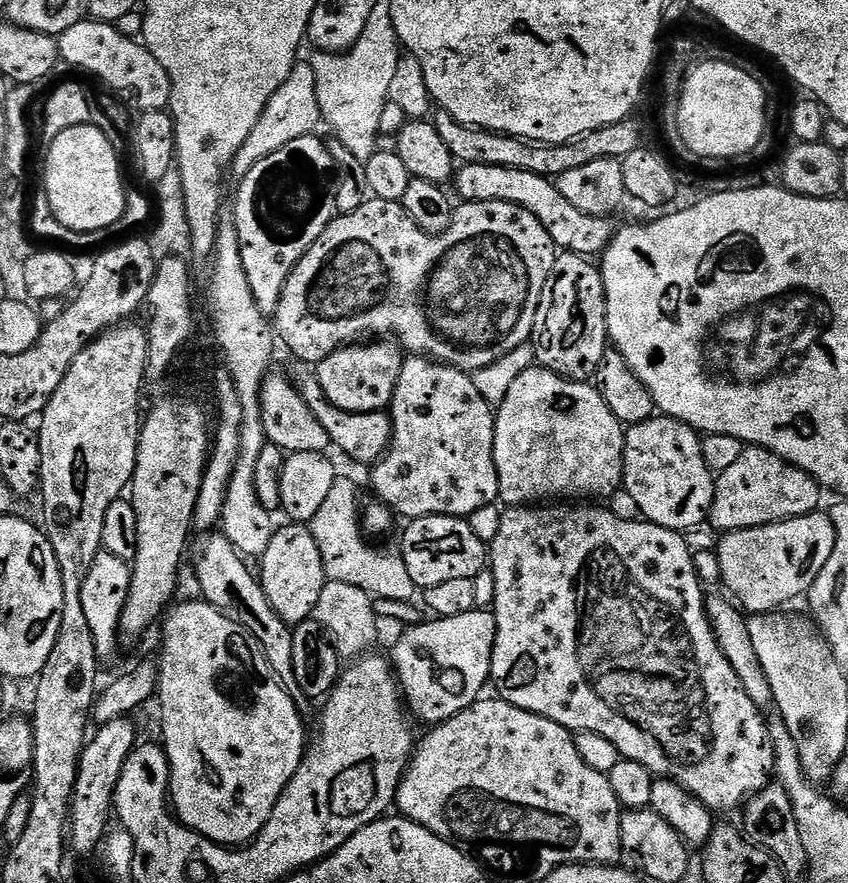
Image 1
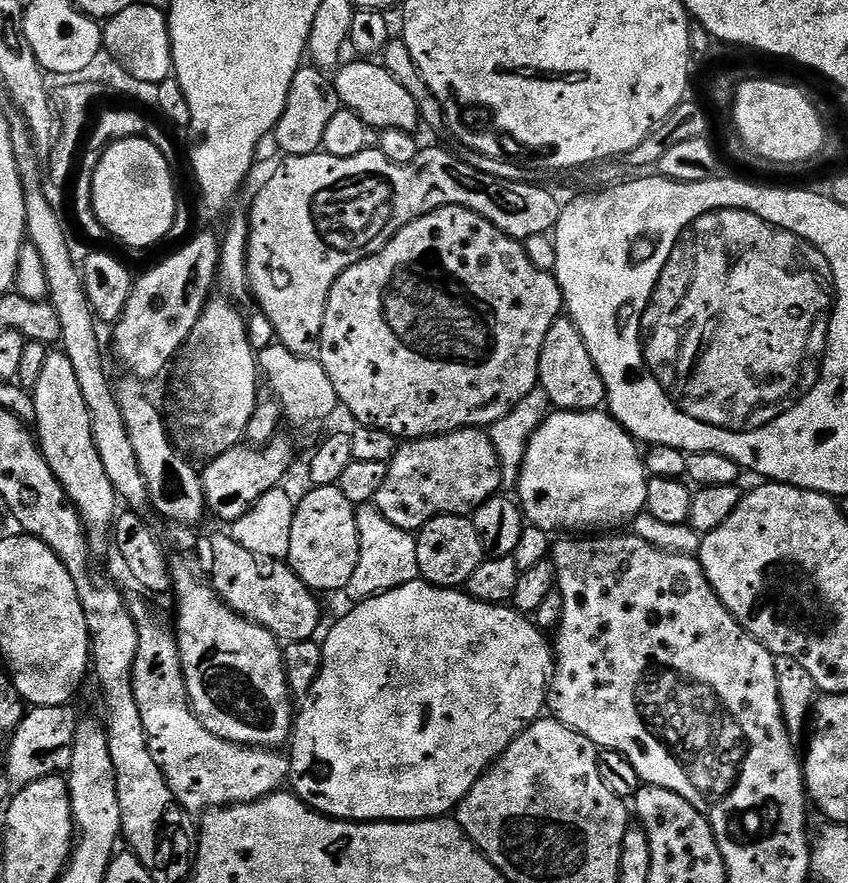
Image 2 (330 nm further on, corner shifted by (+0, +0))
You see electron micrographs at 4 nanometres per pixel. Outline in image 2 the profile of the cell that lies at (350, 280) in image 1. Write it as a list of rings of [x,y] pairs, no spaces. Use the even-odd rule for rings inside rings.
[[[453,206],[451,208],[435,208],[425,216],[407,224],[382,250],[373,256],[367,256],[362,262],[347,268],[334,282],[330,290],[330,298],[326,302],[326,314],[322,322],[322,334],[318,349],[318,361],[325,368],[331,385],[337,392],[342,408],[356,419],[357,425],[365,428],[386,430],[401,441],[422,440],[425,436],[443,436],[446,432],[457,432],[459,428],[487,429],[498,418],[504,418],[538,387],[540,383],[540,355],[542,342],[546,342],[546,334],[556,320],[561,319],[564,308],[564,292],[560,283],[551,271],[543,272],[528,257],[523,243],[498,230],[477,212],[468,208]]]

